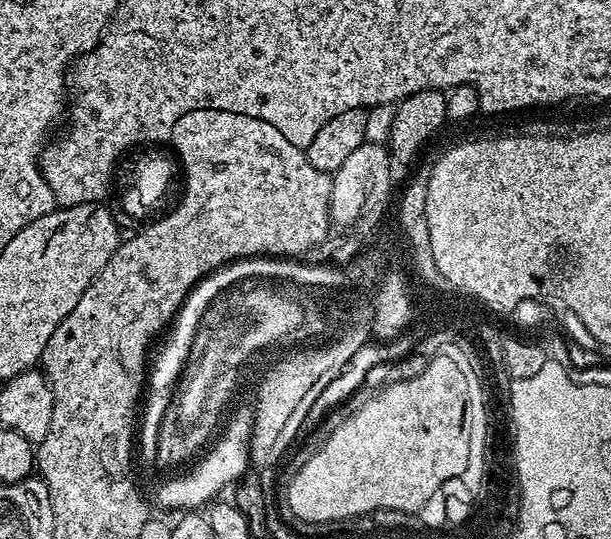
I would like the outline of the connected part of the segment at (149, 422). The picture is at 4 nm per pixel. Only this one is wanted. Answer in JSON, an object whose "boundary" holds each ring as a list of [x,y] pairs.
{"boundary":[[[258,255],[255,258],[241,258],[222,266],[209,274],[208,277],[202,278],[190,290],[189,295],[175,314],[174,321],[171,322],[163,338],[159,341],[148,366],[147,384],[144,388],[138,430],[138,456],[139,459],[142,458],[142,464],[146,469],[150,470],[157,465],[160,424],[166,410],[168,410],[168,406],[174,399],[178,381],[189,358],[192,342],[194,342],[195,335],[201,324],[201,318],[203,318],[209,303],[214,298],[233,289],[236,286],[234,284],[238,282],[258,280],[258,270],[262,270],[262,260],[267,262],[269,257],[269,255]]]}

